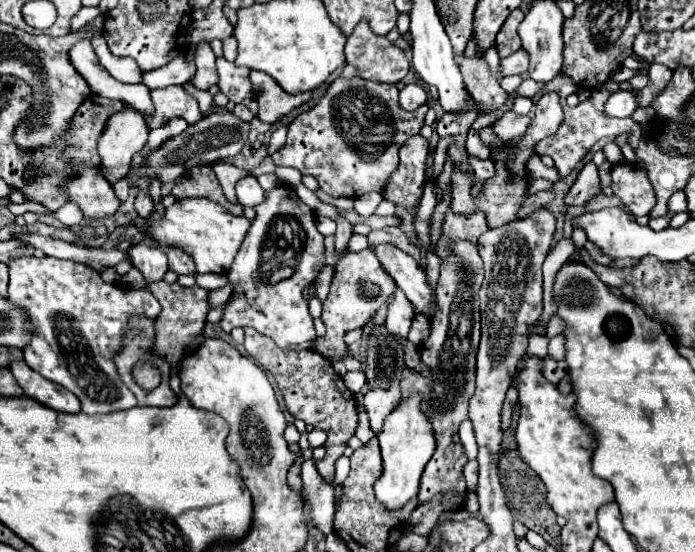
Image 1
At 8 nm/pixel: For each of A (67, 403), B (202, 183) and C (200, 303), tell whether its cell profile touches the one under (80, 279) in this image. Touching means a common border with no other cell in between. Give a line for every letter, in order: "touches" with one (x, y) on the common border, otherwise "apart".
A: touches (54, 382)
B: apart
C: touches (156, 300)

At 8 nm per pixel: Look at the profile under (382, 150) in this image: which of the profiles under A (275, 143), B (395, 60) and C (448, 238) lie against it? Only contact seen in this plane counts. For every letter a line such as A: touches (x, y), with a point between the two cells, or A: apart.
A: touches (284, 142)
B: touches (375, 81)
C: apart

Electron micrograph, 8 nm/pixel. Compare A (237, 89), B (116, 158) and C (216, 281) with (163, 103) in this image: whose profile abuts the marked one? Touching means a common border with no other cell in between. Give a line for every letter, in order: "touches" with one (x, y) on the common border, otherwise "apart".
A: apart
B: touches (145, 123)
C: apart

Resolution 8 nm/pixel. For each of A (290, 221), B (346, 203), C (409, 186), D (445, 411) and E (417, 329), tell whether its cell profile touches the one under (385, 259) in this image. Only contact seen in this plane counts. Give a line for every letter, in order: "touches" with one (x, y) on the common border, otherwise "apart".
A: apart
B: apart
C: apart
D: touches (436, 307)
E: touches (424, 314)

